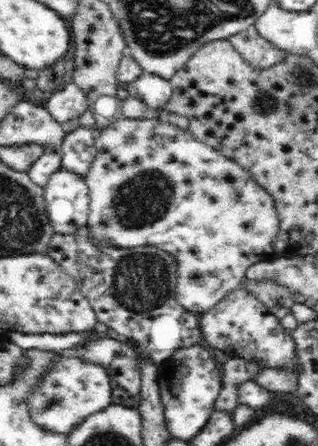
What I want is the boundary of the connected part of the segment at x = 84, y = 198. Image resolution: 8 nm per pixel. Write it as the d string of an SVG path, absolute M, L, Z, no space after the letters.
M60 168L43 188L45 215L54 234L76 234L87 224L90 200L82 176Z

